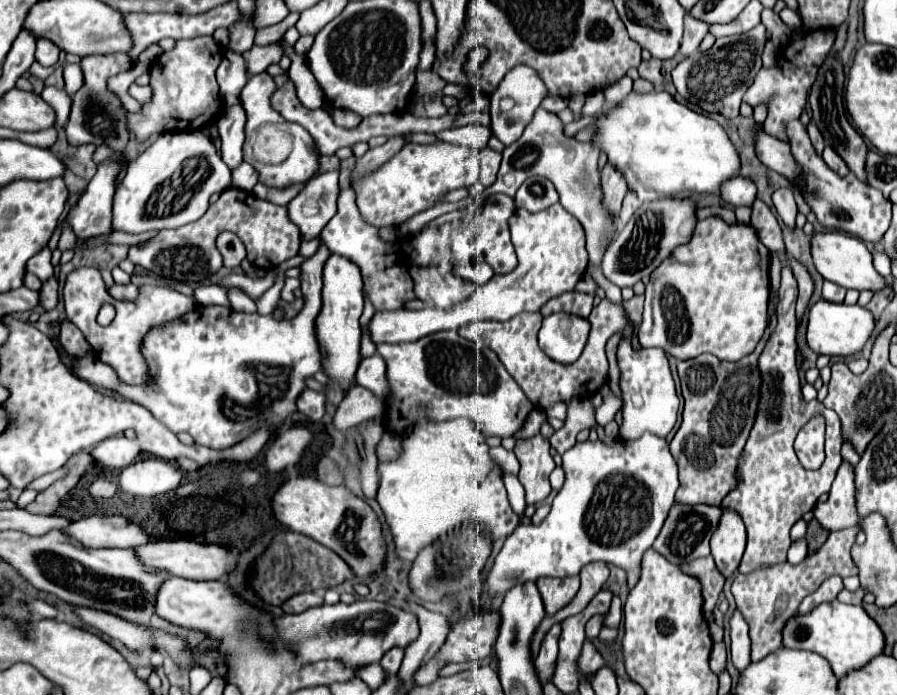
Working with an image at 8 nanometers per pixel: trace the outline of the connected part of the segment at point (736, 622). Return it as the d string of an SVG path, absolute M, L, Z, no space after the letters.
M735 611L731 619L731 655L733 655L733 665L737 671L745 671L745 667L749 667L751 647L749 647L747 623L743 621L739 611Z

